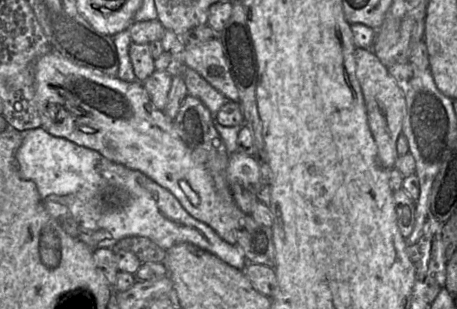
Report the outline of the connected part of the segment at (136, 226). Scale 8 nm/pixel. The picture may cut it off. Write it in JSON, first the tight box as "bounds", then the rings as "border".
{"bounds":[16,127,247,271],"border":[[[39,127],[24,134],[16,159],[21,176],[36,185],[46,211],[68,235],[82,241],[93,252],[101,248],[112,249],[125,237],[140,236],[150,239],[164,250],[179,243],[190,243],[238,270],[244,271],[247,265],[237,245],[227,243],[210,226],[193,218],[169,190],[139,171],[106,159],[95,150],[53,136]]]}

